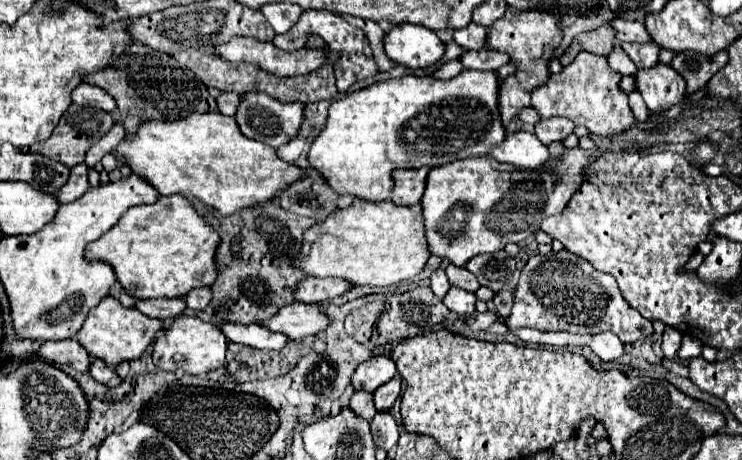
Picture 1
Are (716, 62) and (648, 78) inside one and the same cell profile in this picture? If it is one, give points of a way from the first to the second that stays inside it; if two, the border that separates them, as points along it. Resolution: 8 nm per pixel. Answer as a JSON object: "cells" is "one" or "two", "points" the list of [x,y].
{"cells":"two","points":[[670,64],[685,79],[687,97]]}

